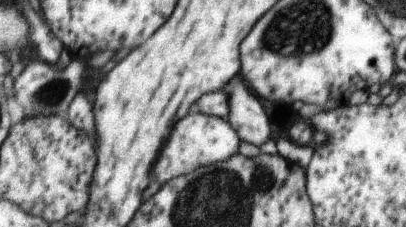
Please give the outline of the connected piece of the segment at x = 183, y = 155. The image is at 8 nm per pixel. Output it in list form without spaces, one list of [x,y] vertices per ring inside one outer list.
[[[193,112],[193,114],[189,114],[189,118],[183,118],[181,126],[177,126],[177,130],[173,130],[173,138],[169,138],[169,142],[165,142],[169,146],[161,154],[157,170],[153,170],[155,180],[157,180],[157,174],[159,174],[161,182],[167,182],[173,176],[187,175],[187,172],[191,174],[195,170],[217,164],[217,162],[227,162],[239,154],[239,146],[242,141],[239,132],[229,120]]]

